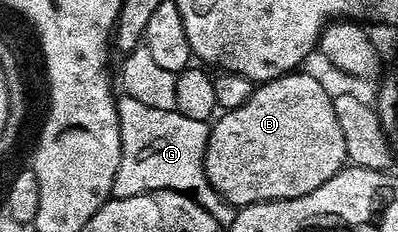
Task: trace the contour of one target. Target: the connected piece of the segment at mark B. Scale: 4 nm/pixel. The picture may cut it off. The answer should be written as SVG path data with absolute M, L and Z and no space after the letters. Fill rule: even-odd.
M303 73L282 75L280 79L258 84L245 105L223 111L210 124L211 132L205 149L205 173L216 193L236 209L254 203L305 197L319 185L325 185L325 181L343 170L348 162L345 138L334 113L332 92L327 92L313 76L299 74Z

